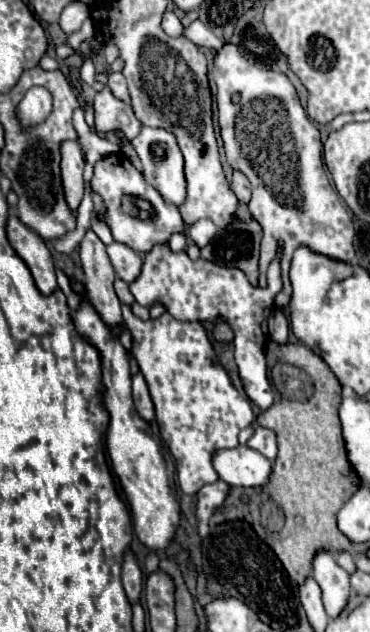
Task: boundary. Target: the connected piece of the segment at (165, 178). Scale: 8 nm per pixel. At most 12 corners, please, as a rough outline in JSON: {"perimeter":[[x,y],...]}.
{"perimeter":[[142,128],[132,146],[146,182],[168,204],[186,196],[174,134]]}

